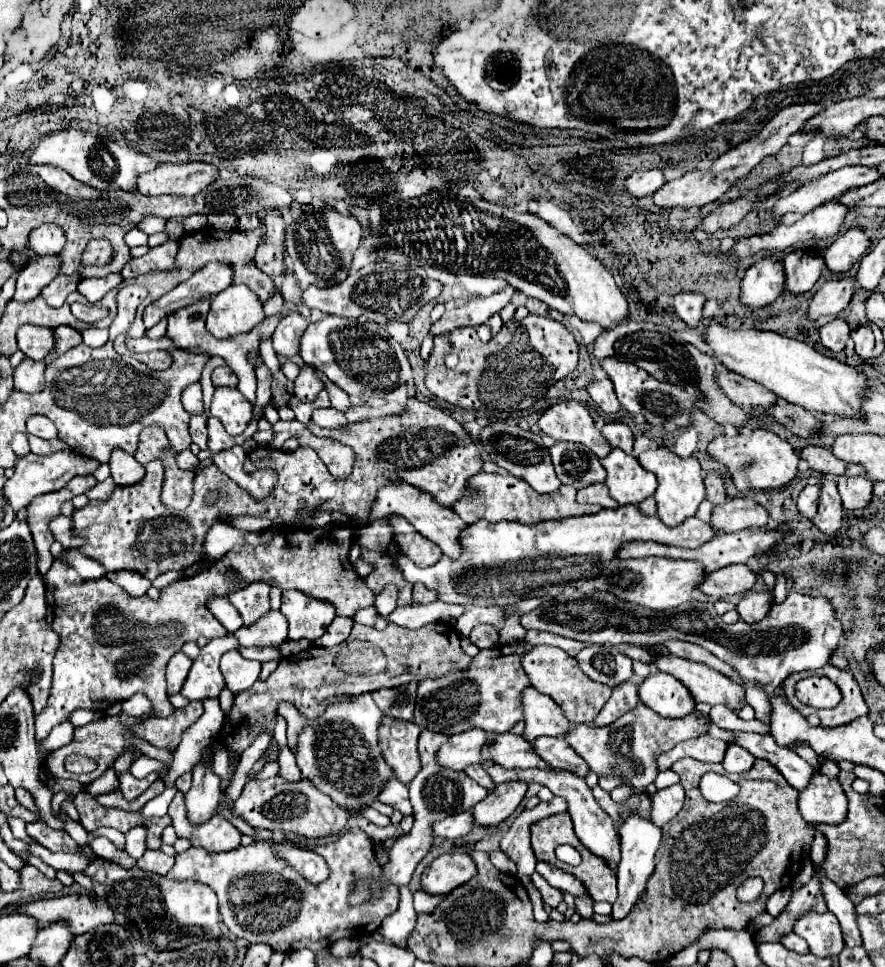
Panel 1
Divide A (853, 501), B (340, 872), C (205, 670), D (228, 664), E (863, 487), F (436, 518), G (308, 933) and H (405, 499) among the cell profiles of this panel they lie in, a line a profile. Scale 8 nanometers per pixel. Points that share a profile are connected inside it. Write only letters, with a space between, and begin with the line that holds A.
A E
B G
C
D
F H

